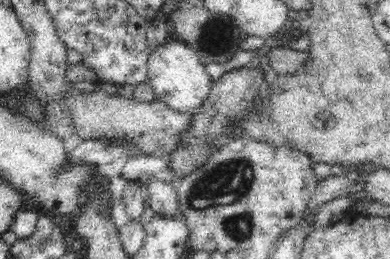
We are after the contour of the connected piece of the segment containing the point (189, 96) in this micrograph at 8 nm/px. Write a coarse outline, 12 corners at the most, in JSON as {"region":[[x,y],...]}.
{"region":[[179,39],[153,50],[148,83],[156,99],[197,112],[211,76]]}

